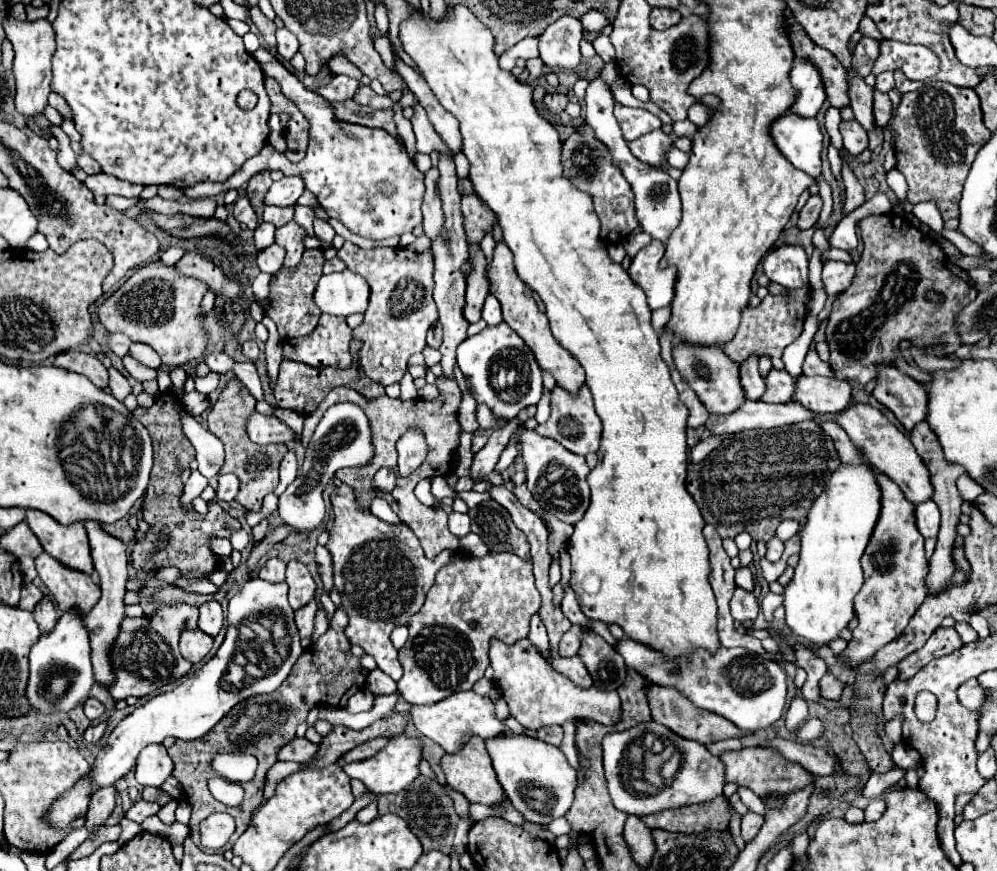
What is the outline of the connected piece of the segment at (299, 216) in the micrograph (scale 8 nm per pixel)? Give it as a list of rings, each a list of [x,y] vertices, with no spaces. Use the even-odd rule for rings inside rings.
[[[297,204],[295,206],[295,222],[301,226],[301,228],[305,228],[305,232],[309,234],[309,236],[314,236],[313,231],[313,220],[316,218],[315,211],[312,207],[302,206]]]

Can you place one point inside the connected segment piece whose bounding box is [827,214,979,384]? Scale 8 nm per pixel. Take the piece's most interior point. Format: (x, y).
(886, 304)

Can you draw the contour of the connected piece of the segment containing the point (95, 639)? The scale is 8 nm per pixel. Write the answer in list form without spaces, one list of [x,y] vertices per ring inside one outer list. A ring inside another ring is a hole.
[[[85,522],[87,534],[89,534],[89,542],[91,542],[91,556],[95,562],[95,570],[101,576],[101,600],[97,602],[97,606],[85,616],[85,626],[89,630],[89,638],[91,638],[91,666],[95,670],[95,682],[99,686],[103,686],[105,690],[109,690],[109,686],[115,682],[115,674],[111,670],[111,646],[115,644],[115,638],[119,634],[119,626],[123,622],[125,616],[125,604],[123,604],[123,596],[125,596],[125,582],[127,582],[127,548],[121,540],[109,536],[107,532],[103,532],[99,528],[97,522]]]

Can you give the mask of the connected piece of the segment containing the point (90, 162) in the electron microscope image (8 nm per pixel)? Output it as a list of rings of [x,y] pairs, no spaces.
[[[81,152],[77,156],[77,166],[83,168],[87,174],[99,174],[101,172],[101,166],[87,154],[87,152]]]

